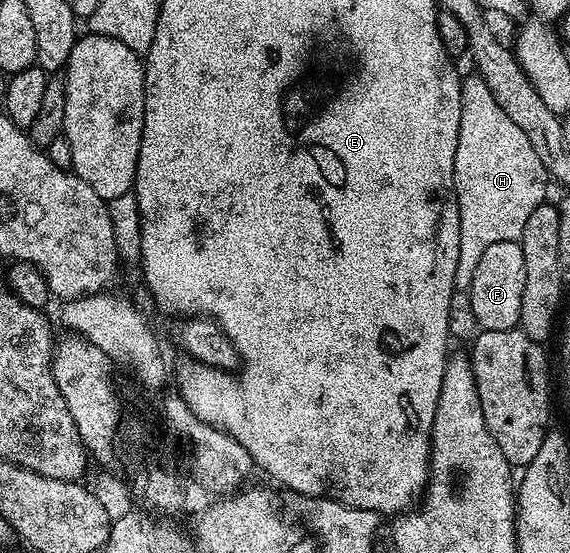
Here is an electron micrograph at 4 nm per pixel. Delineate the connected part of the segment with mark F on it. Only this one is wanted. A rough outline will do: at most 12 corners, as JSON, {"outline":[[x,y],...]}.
{"outline":[[492,243],[472,271],[482,331],[519,328],[524,251]]}

